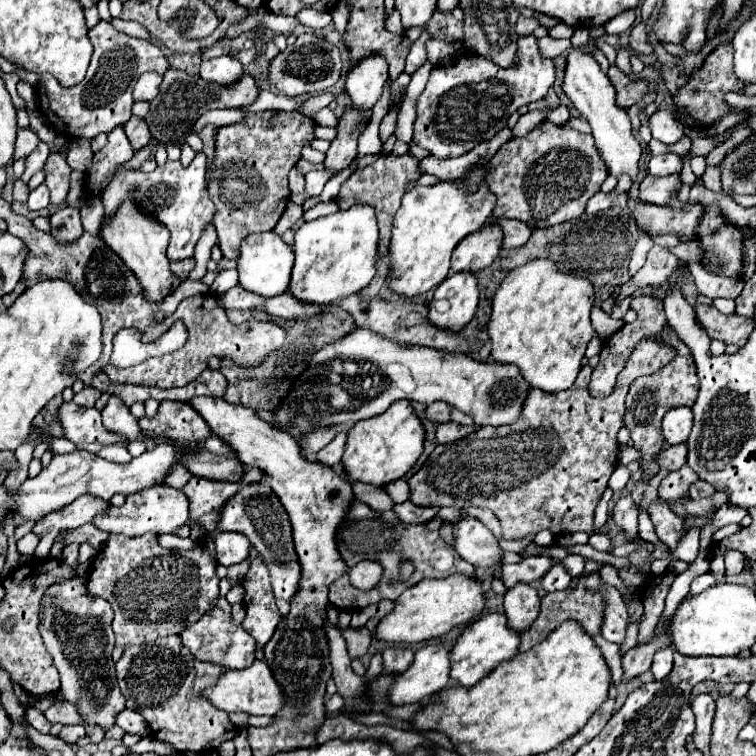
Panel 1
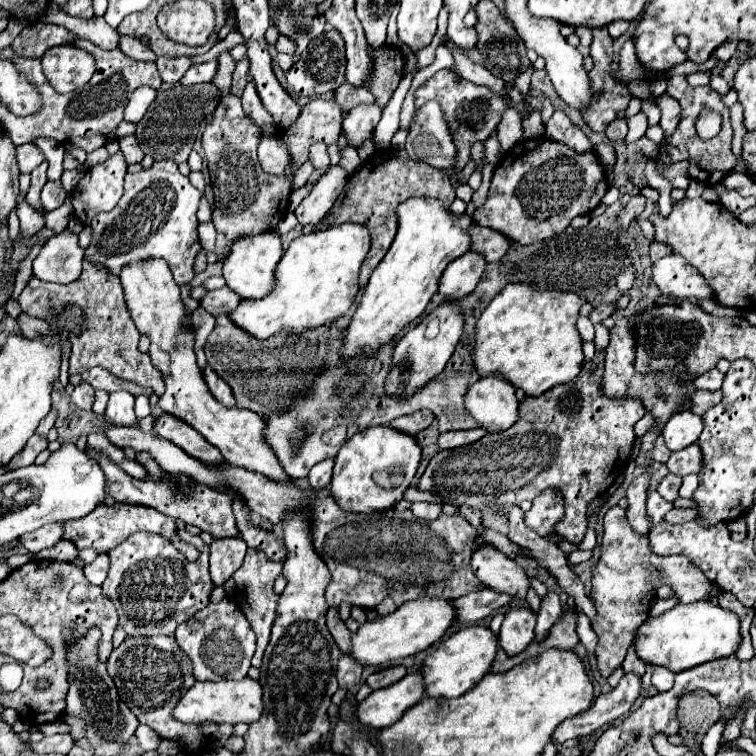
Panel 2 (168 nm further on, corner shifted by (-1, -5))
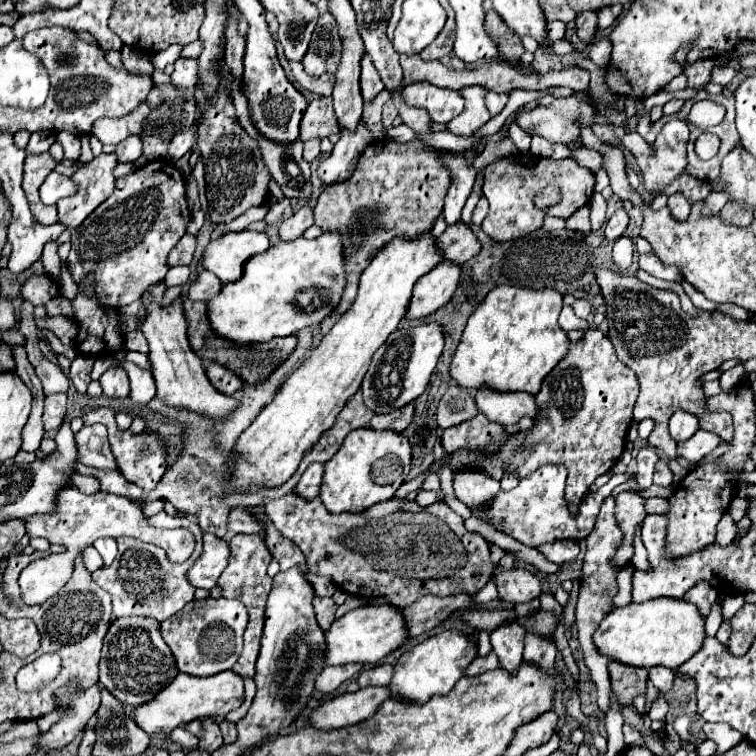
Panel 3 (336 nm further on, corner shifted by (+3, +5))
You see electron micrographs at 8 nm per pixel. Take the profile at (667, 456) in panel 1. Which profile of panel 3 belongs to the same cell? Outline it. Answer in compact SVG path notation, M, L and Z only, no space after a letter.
M700 429L688 441L678 443L678 455L690 463L698 463L702 457L710 455L720 443L722 443L722 439L716 437L716 433Z

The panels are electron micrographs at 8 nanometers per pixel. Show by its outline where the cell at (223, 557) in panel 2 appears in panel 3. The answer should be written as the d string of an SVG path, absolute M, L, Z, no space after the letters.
M204 533L204 551L202 555L194 561L192 569L188 571L188 581L192 587L200 589L212 589L224 571L224 565L228 565L230 557L230 547L226 541L218 539L212 533Z

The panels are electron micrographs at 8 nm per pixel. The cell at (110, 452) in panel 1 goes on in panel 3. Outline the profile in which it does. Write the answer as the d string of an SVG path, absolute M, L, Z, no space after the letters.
M98 407L90 413L86 413L84 417L84 425L94 425L94 423L102 423L106 425L108 429L108 439L110 439L110 447L112 447L112 453L116 457L116 463L118 463L118 471L126 477L126 481L142 487L144 491L150 491L152 487L158 485L160 477L164 475L166 467L168 467L168 443L160 439L158 433L154 431L142 431L142 433L132 433L130 429L126 431L120 431L116 427L116 421L114 421L114 411L108 409L108 407Z

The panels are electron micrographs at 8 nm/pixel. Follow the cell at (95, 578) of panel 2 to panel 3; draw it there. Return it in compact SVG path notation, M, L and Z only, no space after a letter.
M100 539L100 541L96 541L94 547L100 553L100 557L104 559L104 565L108 567L116 557L116 539Z

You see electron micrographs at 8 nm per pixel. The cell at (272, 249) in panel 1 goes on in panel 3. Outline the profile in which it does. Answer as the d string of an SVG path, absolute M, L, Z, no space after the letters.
M258 231L228 233L208 243L202 253L204 269L212 271L222 283L238 281L242 277L244 263L268 249L268 237Z

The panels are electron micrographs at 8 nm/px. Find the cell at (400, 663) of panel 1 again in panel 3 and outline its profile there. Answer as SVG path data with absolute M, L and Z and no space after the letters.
M378 665L358 675L360 687L384 687L392 679L392 665Z

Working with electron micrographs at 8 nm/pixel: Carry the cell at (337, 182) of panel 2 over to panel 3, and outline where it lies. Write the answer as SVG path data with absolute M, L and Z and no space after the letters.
M302 205L296 215L292 215L290 219L286 219L286 221L280 223L280 229L278 229L280 241L294 241L296 237L302 237L304 231L312 223L314 223L314 219L312 219L312 207L310 205Z

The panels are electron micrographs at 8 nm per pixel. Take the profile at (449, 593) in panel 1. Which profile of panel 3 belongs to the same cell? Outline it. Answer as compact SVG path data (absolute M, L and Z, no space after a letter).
M362 605L348 611L344 617L332 623L332 629L326 631L326 665L346 665L346 663L378 663L390 651L398 649L408 639L404 629L404 617L398 607L392 605Z

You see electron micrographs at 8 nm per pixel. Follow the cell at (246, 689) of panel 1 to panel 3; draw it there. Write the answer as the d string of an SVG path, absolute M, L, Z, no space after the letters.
M232 671L216 673L216 677L192 677L186 673L178 673L176 679L166 685L152 701L134 709L134 721L146 733L170 733L172 729L186 725L194 719L202 717L218 717L228 715L238 709L244 701L244 681L240 675Z

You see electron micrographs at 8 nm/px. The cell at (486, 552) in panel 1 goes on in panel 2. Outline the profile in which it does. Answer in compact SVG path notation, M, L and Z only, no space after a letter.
M478 545L476 553L472 553L470 565L476 577L494 591L516 595L520 599L526 597L526 591L530 587L526 571L494 545Z

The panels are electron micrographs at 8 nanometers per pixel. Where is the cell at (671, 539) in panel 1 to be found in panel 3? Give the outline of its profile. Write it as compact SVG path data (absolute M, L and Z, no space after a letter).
M642 447L638 451L638 457L636 457L636 465L638 465L638 475L636 475L636 481L642 489L650 487L652 485L652 473L654 473L654 465L658 463L658 453L654 447Z

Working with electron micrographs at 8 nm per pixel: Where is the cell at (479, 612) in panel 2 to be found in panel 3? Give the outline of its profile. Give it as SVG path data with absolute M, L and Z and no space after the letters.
M424 595L416 603L402 609L408 635L418 637L420 633L428 633L434 627L438 627L438 623L442 623L446 617L450 617L454 611L468 607L474 607L468 595L452 595L452 597Z

